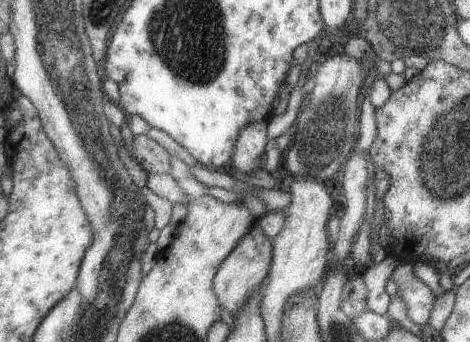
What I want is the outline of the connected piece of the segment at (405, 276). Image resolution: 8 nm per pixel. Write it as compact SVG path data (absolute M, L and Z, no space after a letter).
M400 262L389 276L398 287L400 298L404 301L406 314L415 325L426 324L435 301L435 294L412 272L413 262Z

